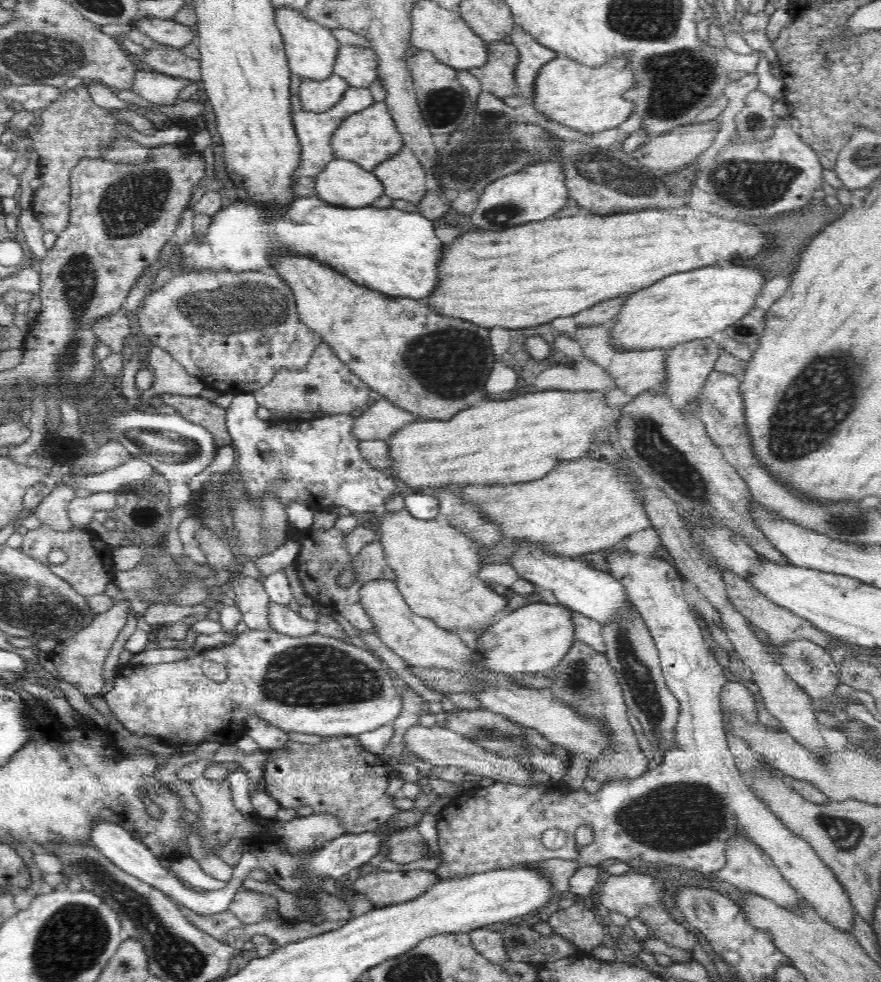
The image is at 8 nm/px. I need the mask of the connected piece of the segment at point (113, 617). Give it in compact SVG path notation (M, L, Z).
M122 600L108 612L102 612L94 616L92 624L78 632L76 636L68 640L60 641L55 646L55 650L50 653L50 659L56 667L58 674L63 680L72 683L80 692L85 695L104 696L104 676L102 671L108 652L112 644L116 642L116 637L126 626L128 614L130 614L131 604L128 600Z

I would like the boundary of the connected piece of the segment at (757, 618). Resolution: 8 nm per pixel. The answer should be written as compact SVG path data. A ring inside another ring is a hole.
M725 573L723 581L732 605L743 614L744 618L749 621L749 624L757 625L758 628L762 628L768 633L770 636L770 645L777 647L778 645L782 645L784 641L805 637L806 640L814 641L816 644L821 645L822 648L829 650L828 646L834 640L834 636L830 633L820 630L810 621L787 611L786 608L771 603L766 596L762 595L762 592L756 591L756 588L751 586L750 582L746 582L746 579L740 579L734 573Z

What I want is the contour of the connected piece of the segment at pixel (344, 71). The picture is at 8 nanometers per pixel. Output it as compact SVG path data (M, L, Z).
M360 45L341 46L333 75L340 76L349 87L368 88L377 80L377 57Z

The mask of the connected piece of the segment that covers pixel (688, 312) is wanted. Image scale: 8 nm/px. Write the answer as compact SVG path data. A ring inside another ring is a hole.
M736 264L702 267L662 277L623 301L611 320L614 326L607 334L607 342L615 350L652 351L710 337L750 314L765 284L760 270Z

